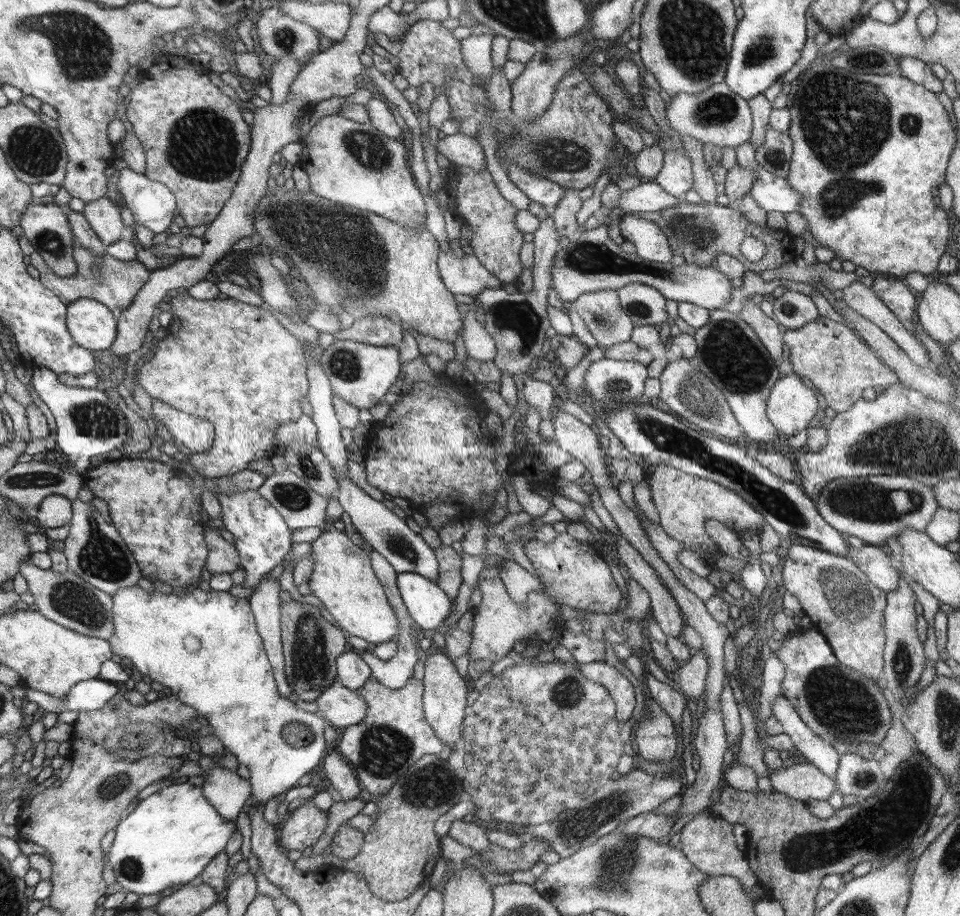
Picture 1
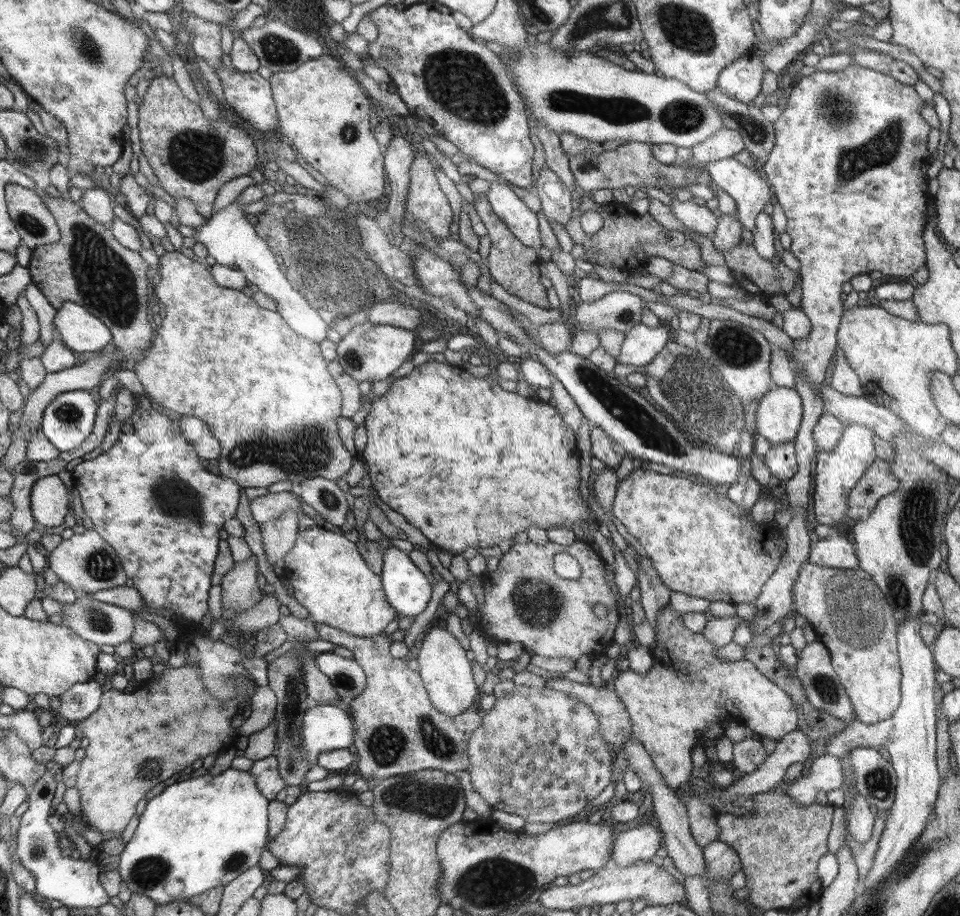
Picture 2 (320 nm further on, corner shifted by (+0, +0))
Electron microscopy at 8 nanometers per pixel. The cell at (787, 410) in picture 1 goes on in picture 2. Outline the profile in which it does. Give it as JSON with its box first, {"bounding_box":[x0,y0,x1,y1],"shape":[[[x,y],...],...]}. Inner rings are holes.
{"bounding_box":[754,386,803,448],"shape":[[[772,386],[759,398],[754,415],[756,433],[778,448],[799,432],[803,403],[794,388]]]}

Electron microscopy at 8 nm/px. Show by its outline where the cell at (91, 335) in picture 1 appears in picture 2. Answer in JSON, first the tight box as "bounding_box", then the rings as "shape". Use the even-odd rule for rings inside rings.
{"bounding_box":[54,302,113,356],"shape":[[[65,302],[58,310],[54,324],[63,343],[86,356],[99,353],[113,340],[112,330],[81,303]]]}

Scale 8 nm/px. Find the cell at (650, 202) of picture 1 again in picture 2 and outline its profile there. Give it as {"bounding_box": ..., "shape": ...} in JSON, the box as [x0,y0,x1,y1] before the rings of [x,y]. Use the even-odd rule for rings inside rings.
{"bounding_box":[669,197,717,237],"shape":[[[672,197],[669,208],[673,216],[688,230],[711,237],[717,227],[717,217],[713,216],[708,205],[697,205],[692,201],[679,202]]]}

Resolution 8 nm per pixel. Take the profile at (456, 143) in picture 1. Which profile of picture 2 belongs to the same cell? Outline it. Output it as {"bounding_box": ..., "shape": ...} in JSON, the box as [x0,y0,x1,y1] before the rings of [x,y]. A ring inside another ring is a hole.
{"bounding_box":[486,182,542,247],"shape":[[[491,182],[486,198],[505,227],[525,246],[542,247],[536,214],[504,182]]]}

